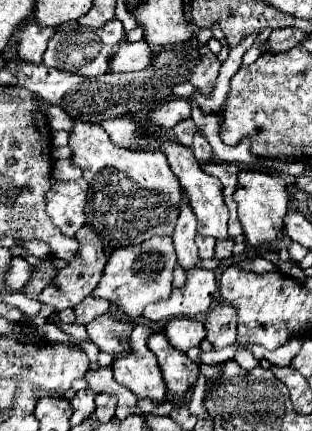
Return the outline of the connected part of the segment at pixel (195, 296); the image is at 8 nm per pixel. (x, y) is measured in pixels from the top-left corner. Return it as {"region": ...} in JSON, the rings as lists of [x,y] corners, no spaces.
{"region":[[[191,269],[187,271],[185,289],[173,289],[167,301],[159,301],[147,305],[143,309],[143,317],[151,323],[159,323],[171,317],[195,317],[207,313],[213,305],[213,297],[217,291],[217,279],[213,271],[207,269]]]}

